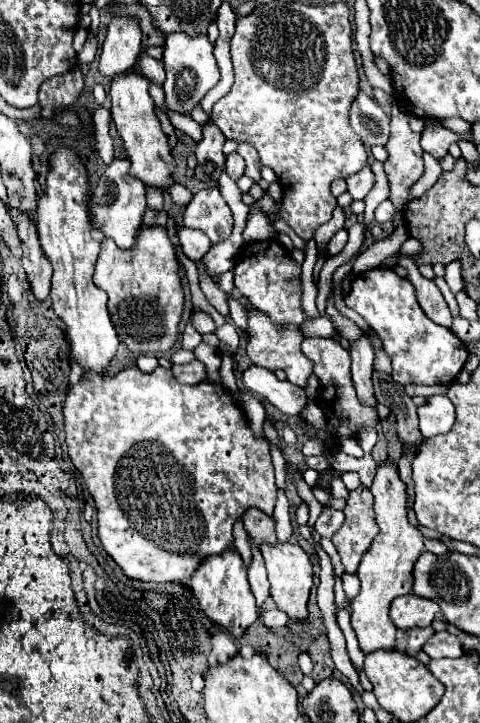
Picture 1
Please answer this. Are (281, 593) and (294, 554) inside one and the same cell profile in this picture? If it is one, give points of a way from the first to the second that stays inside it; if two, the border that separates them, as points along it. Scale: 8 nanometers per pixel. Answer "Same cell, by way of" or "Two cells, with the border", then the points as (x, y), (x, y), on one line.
Same cell, by way of (299, 575)

